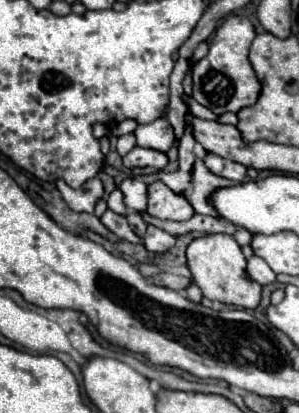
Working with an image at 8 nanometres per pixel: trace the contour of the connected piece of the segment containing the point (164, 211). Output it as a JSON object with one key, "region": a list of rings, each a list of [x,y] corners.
{"region":[[[161,180],[149,184],[147,214],[161,220],[189,220],[195,212],[185,196],[175,194]]]}

